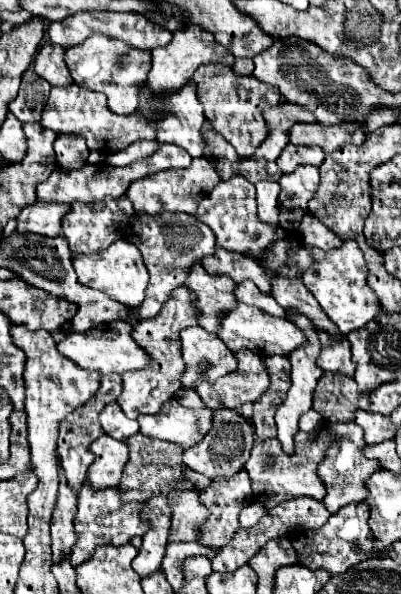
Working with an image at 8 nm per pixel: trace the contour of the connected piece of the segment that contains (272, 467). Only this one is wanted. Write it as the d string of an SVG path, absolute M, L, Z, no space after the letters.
M324 428L314 430L314 432L298 432L294 436L294 454L278 452L272 456L272 440L276 440L276 438L258 440L252 448L248 462L244 464L244 468L252 480L254 500L264 504L266 508L274 508L274 506L278 506L286 500L298 498L298 496L322 500L326 496L326 486L318 478L316 470L326 454L326 448L330 446L330 434Z

